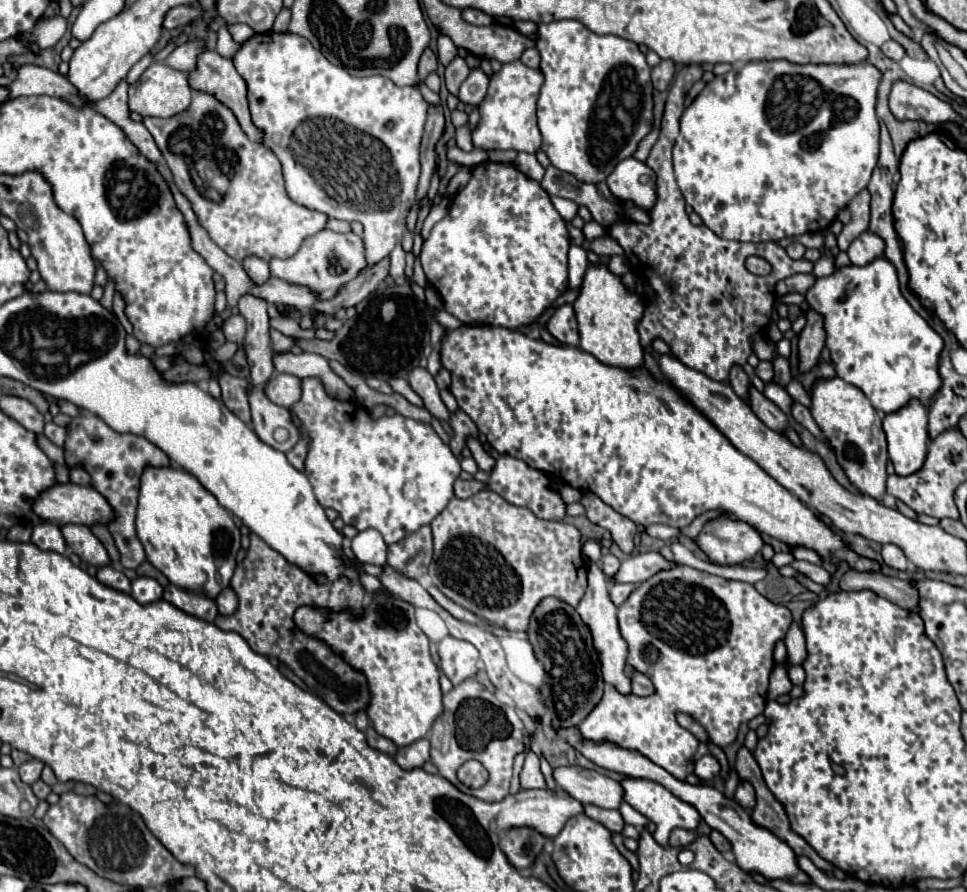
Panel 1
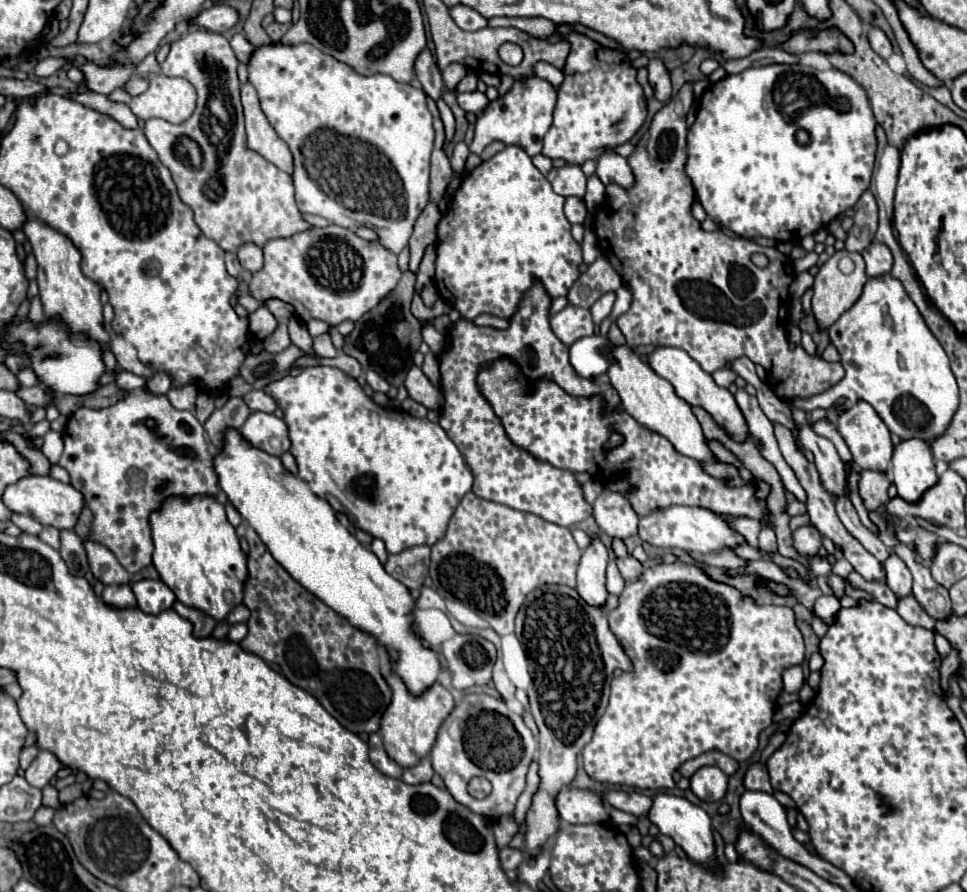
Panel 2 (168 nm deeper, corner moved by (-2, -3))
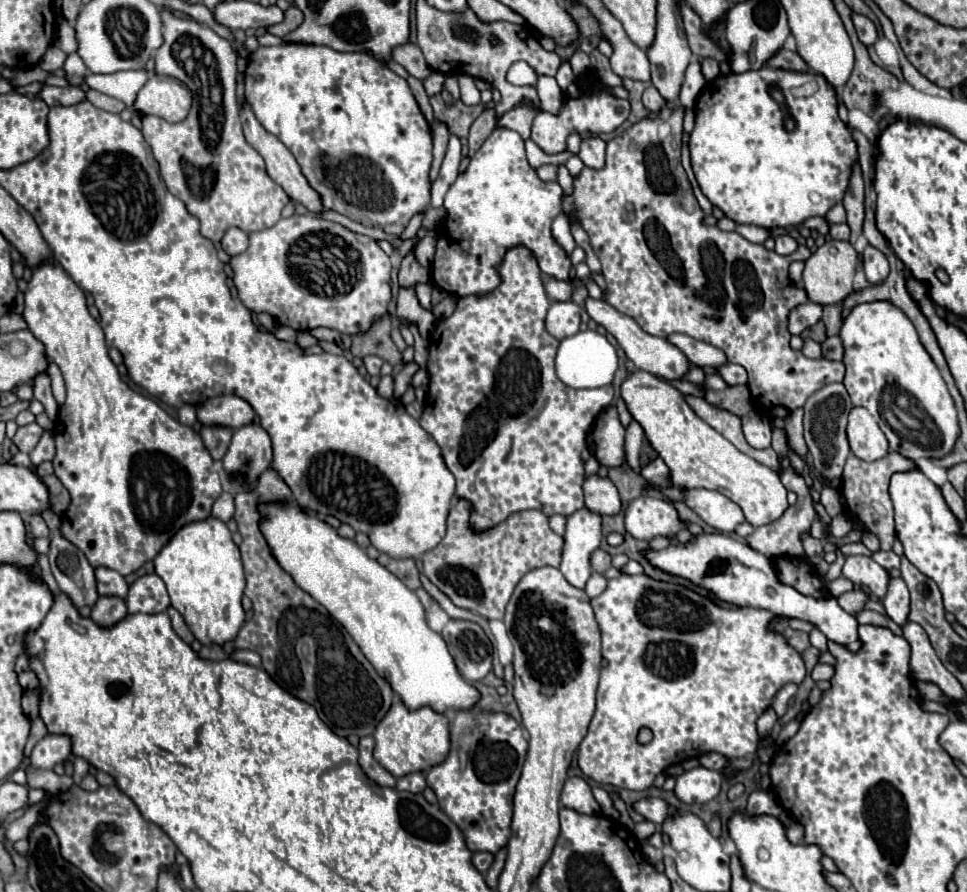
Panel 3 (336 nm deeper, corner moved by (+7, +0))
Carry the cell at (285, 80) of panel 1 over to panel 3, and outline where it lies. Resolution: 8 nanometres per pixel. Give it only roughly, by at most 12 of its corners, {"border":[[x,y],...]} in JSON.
{"border":[[257,47],[245,97],[325,209],[429,207],[431,129],[367,53]]}

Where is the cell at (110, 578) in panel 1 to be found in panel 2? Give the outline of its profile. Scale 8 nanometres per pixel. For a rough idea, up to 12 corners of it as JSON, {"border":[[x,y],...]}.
{"border":[[106,586],[102,602],[112,608],[134,608],[130,586]]}

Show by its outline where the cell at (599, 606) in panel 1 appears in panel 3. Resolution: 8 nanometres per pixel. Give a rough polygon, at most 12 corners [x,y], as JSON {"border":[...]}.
{"border":[[585,507],[567,517],[559,571],[585,589],[601,517]]}

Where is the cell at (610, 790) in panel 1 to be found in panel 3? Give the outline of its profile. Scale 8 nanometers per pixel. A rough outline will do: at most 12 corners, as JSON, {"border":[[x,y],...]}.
{"border":[[657,797],[633,803],[647,821],[661,825],[675,809]]}

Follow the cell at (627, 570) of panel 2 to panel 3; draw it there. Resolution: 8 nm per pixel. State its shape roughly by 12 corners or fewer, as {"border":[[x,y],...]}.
{"border":[[597,549],[591,557],[593,571],[605,573],[611,567],[611,555]]}

